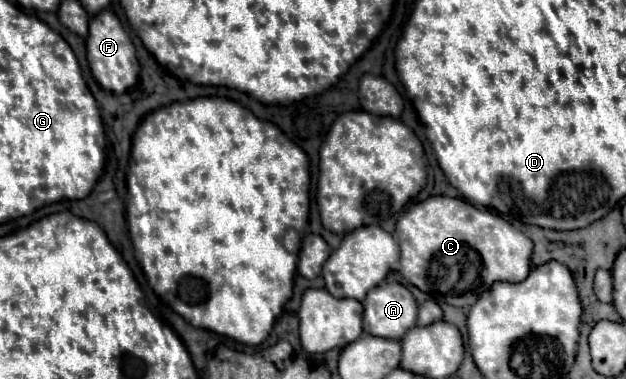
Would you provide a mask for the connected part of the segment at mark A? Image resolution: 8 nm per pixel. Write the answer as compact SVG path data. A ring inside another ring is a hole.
M401 283L379 285L363 301L363 331L373 337L399 341L417 325L417 303Z

